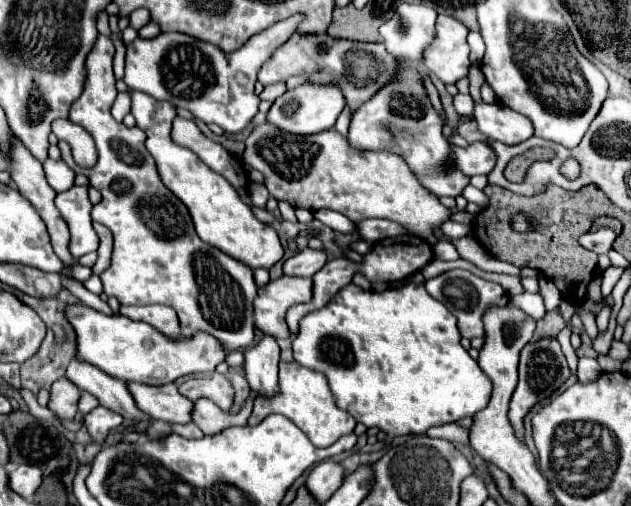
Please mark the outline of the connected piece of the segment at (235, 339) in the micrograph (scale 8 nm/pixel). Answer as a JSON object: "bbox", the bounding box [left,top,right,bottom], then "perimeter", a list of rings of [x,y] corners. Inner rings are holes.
{"bbox":[59,36,257,350],"perimeter":[[[99,36],[95,42],[95,48],[87,56],[87,82],[83,94],[73,102],[69,120],[75,124],[81,124],[95,140],[99,160],[93,168],[81,168],[75,164],[71,156],[71,148],[67,142],[59,142],[61,158],[63,162],[73,168],[77,174],[85,174],[89,178],[89,184],[97,188],[103,194],[103,200],[93,206],[91,218],[103,226],[107,226],[113,232],[113,256],[111,266],[101,274],[103,282],[103,294],[113,296],[119,300],[119,304],[165,304],[175,308],[179,322],[181,322],[181,334],[193,336],[195,332],[209,332],[217,340],[223,342],[227,350],[241,350],[251,346],[253,342],[253,300],[257,296],[257,286],[253,280],[253,270],[245,266],[243,262],[225,256],[215,246],[209,246],[203,242],[195,228],[193,220],[187,212],[187,206],[177,200],[173,192],[165,188],[161,182],[155,162],[151,154],[145,148],[145,132],[139,128],[127,128],[121,122],[115,122],[109,114],[117,88],[115,88],[115,76],[113,76],[113,54],[115,46],[111,38]]]}

